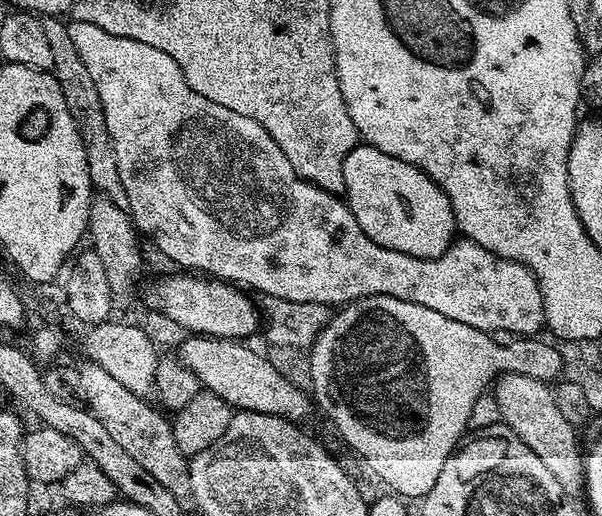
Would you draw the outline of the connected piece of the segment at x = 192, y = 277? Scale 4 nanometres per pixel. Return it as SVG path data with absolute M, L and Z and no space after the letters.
M201 273L165 275L153 287L153 303L185 333L212 335L214 339L248 340L248 335L258 334L262 316L252 294L223 279L206 277Z

